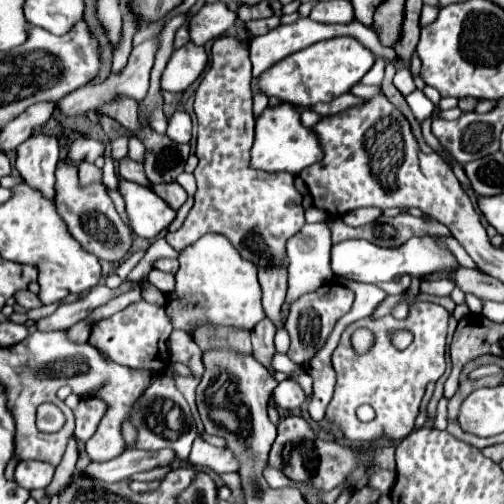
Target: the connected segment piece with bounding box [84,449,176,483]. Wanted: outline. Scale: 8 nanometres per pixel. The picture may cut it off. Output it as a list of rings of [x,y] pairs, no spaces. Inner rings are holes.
[[[126,449],[122,455],[104,461],[104,463],[90,463],[84,473],[106,481],[116,483],[122,479],[128,479],[132,473],[138,471],[152,471],[156,467],[166,467],[176,461],[176,453],[172,449],[160,449],[160,451],[140,451],[140,449]]]

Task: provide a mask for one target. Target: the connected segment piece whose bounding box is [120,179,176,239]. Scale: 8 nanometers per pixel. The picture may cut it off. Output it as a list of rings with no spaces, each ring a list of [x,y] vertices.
[[[120,181],[120,193],[126,201],[126,213],[130,217],[130,225],[140,237],[158,237],[168,225],[176,219],[176,211],[166,207],[164,199],[160,199],[150,187],[138,185],[132,181]]]

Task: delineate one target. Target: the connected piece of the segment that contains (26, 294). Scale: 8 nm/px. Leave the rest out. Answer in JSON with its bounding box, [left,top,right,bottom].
[14,289,42,309]

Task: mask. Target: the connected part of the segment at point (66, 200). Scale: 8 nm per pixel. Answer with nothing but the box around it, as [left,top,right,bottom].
[56,157,132,261]

